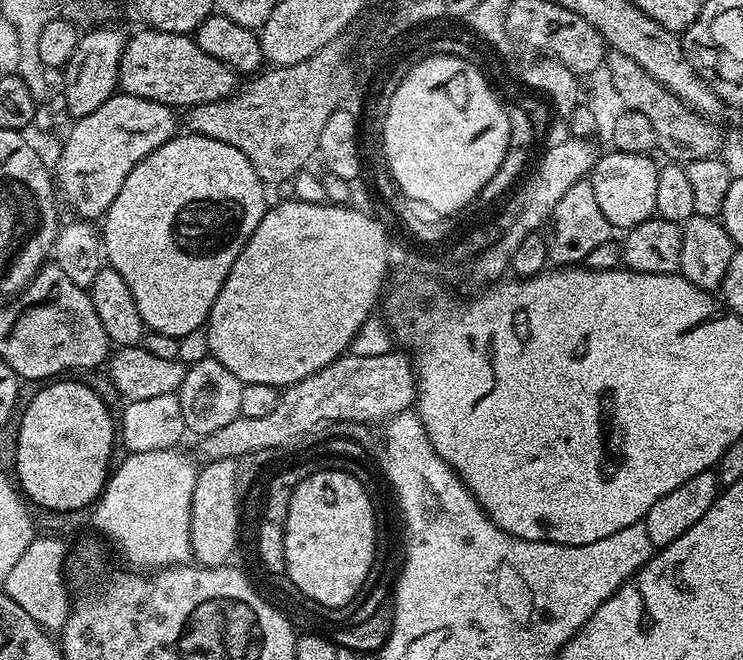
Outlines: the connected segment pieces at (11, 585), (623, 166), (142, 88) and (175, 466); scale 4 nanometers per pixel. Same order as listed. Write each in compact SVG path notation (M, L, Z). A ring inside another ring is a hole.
M37 535L23 551L18 562L11 567L10 574L7 575L2 585L3 592L10 598L14 598L14 602L18 602L18 606L22 606L22 610L26 610L26 614L30 614L30 618L34 618L34 622L45 630L63 629L70 611L70 584L68 588L67 582L64 581L64 568L66 572L66 548L64 552L64 544L65 541L61 537Z
M605 151L592 167L590 179L602 214L606 214L613 229L627 230L656 215L654 194L658 191L658 164L648 154L609 151Z
M147 26L141 29L141 32L136 32L133 36L129 35L124 46L118 85L121 93L162 102L173 110L187 110L195 104L218 102L237 91L237 73L222 62L218 62L218 58L210 58L210 54L206 54L206 50L199 48L191 35L170 34Z
M179 447L160 450L146 450L145 452L133 452L126 458L121 467L109 475L108 483L104 485L104 491L100 493L98 503L95 505L95 512L91 527L101 532L101 537L109 536L116 543L116 548L129 560L131 567L136 570L159 570L170 568L177 564L186 564L192 560L192 547L190 546L190 502L194 498L194 482L198 471L197 465L192 465L192 460L186 453L180 452Z

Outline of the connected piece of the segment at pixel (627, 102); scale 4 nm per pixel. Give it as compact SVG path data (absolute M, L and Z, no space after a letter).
M609 51L606 56L606 69L608 80L616 91L616 96L621 100L625 109L636 109L645 115L654 126L656 135L656 148L664 151L669 161L687 162L710 158L719 153L719 148L724 144L724 136L715 119L698 114L690 106L686 106L666 86L662 86L638 62L626 58L626 54Z

